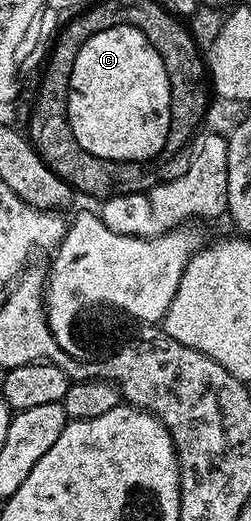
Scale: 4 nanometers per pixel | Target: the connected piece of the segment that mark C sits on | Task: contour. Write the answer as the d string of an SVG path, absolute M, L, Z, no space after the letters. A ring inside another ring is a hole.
M115 26L114 28L104 28L99 34L87 38L87 42L83 45L83 50L79 50L79 58L75 58L75 70L71 70L71 86L69 91L69 121L71 122L71 130L75 134L79 146L83 146L83 150L108 160L149 162L154 158L160 157L157 155L164 150L165 143L170 143L171 86L169 85L169 75L163 66L163 58L159 58L155 46L151 46L151 42L139 30L135 30L131 26Z

